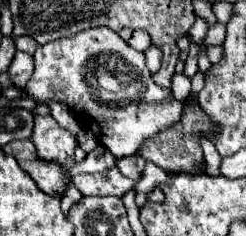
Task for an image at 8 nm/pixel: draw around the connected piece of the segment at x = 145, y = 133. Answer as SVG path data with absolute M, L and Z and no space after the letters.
M107 27L87 29L75 37L41 45L33 57L35 71L25 87L27 93L37 101L53 99L65 103L89 125L97 141L113 153L115 161L133 155L145 139L175 125L182 115L183 103L153 83L143 53L131 49Z

